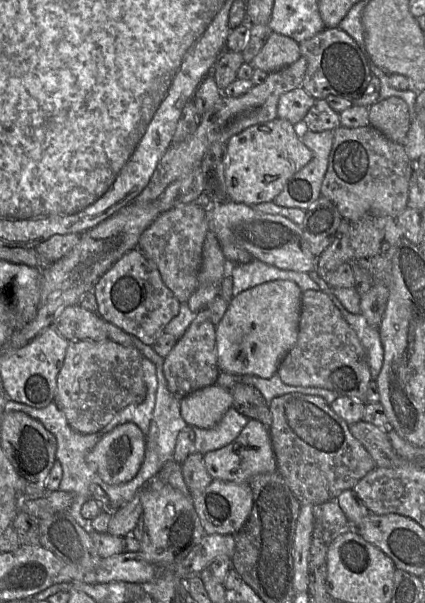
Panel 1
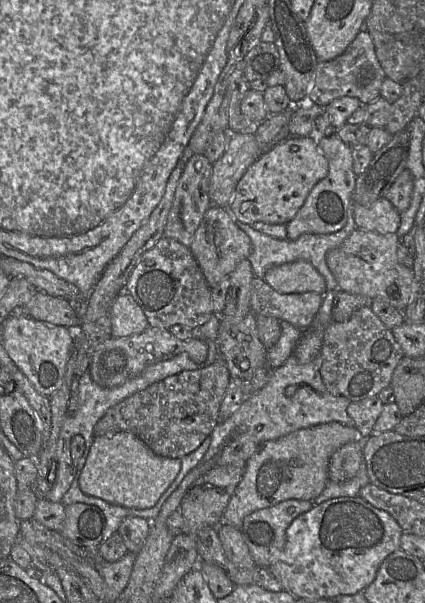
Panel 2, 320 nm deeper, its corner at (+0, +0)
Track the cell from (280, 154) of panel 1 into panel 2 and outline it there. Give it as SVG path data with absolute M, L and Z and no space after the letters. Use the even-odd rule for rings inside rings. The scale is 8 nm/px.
M317 136L289 137L263 152L238 181L229 203L230 214L248 225L255 222L286 225L291 221L312 188L328 174L328 161L318 148L317 138Z

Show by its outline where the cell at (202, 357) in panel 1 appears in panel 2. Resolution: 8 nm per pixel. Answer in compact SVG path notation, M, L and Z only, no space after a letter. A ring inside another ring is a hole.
M219 356L212 364L155 382L111 407L94 426L94 436L131 432L157 455L181 459L195 451L218 424L230 372Z

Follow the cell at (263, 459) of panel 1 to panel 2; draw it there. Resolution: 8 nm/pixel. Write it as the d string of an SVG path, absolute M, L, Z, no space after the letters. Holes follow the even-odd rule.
M329 422L261 443L245 462L242 479L224 511L223 522L241 529L245 517L254 511L290 499L313 501L329 482L331 456L345 444L360 440L358 438L359 433L354 427Z

